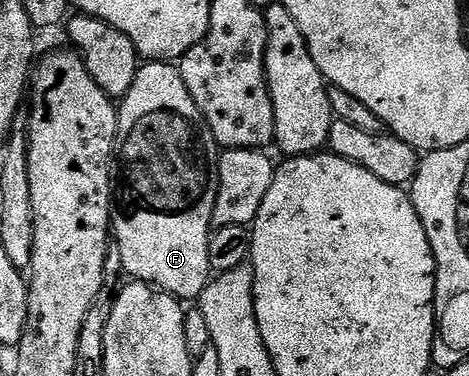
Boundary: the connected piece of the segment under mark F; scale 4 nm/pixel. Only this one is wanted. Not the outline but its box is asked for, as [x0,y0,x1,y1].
[110,62,220,301]

